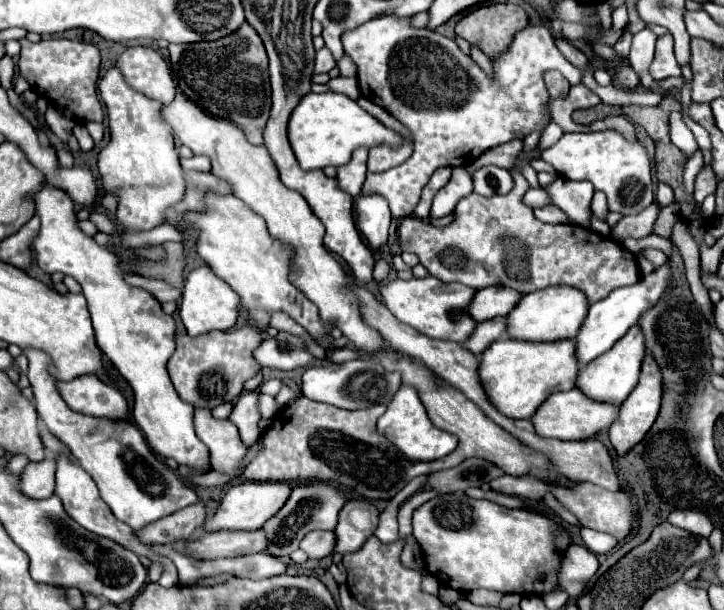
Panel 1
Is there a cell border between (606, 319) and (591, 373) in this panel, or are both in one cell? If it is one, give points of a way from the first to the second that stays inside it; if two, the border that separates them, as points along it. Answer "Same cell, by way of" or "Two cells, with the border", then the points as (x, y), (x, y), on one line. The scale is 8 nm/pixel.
Two cells, with the border (582, 366), (611, 350), (612, 346), (622, 336), (625, 336), (632, 326), (637, 325)

